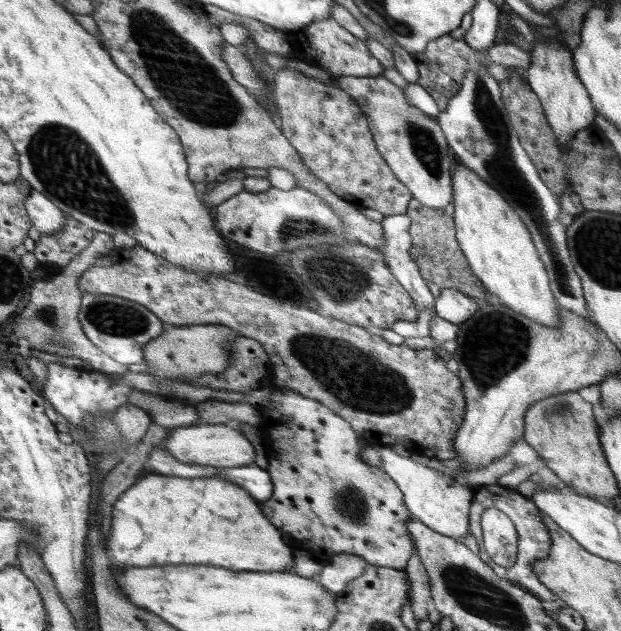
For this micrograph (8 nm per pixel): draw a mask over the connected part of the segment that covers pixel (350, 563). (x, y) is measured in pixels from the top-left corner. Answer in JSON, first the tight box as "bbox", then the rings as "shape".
{"bbox":[318,553,369,594],"shape":[[[340,553],[332,560],[324,560],[324,568],[318,582],[331,594],[339,593],[349,580],[358,578],[369,563],[355,554]]]}

